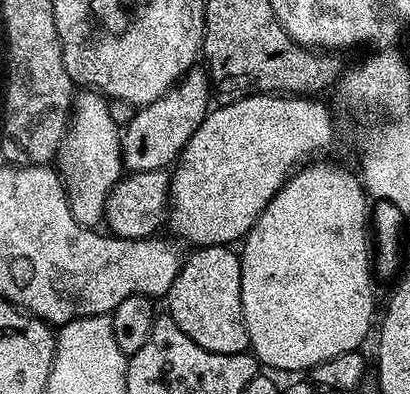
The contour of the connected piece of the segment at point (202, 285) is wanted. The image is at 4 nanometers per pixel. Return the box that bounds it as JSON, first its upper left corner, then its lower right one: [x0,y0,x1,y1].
[167,246,249,354]

